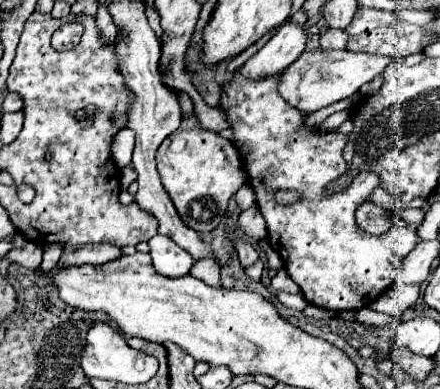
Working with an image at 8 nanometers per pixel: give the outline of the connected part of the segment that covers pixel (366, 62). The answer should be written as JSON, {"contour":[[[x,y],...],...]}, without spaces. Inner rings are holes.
{"contour":[[[317,48],[313,52],[303,52],[293,64],[287,66],[287,70],[281,74],[277,92],[291,108],[301,110],[303,114],[311,114],[319,108],[325,108],[355,94],[365,82],[379,76],[389,66],[389,62],[389,58],[375,54]]]}

